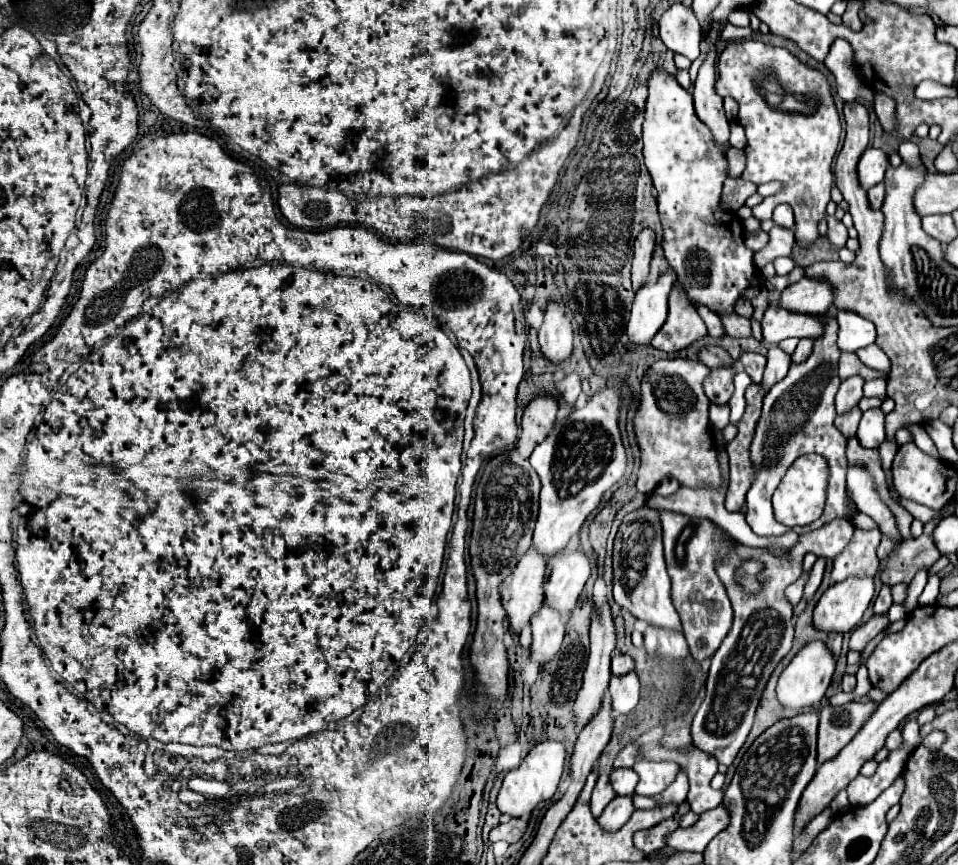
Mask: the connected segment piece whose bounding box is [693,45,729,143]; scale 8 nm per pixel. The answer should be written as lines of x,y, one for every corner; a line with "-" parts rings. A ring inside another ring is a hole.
715,45
707,51
707,57
703,65
699,67
699,77
695,81
695,91
693,91
693,101
695,101
695,113
701,117
705,125
713,131
713,139
717,143
727,143
729,141
729,123
723,111
723,99
715,91
715,59
717,59
717,49

